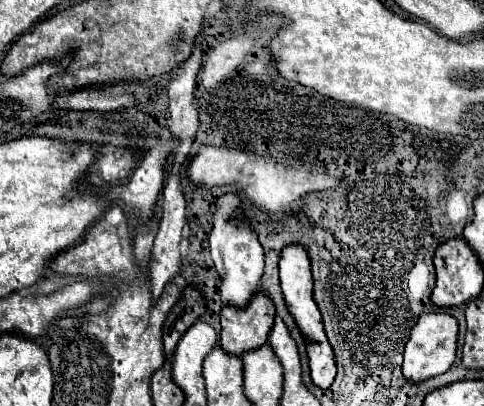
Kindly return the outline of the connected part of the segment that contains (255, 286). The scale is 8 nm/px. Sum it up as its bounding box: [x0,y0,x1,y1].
[209,194,263,308]

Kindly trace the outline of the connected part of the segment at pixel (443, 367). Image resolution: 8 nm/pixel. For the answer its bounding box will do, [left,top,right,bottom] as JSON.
[403,310,459,382]

